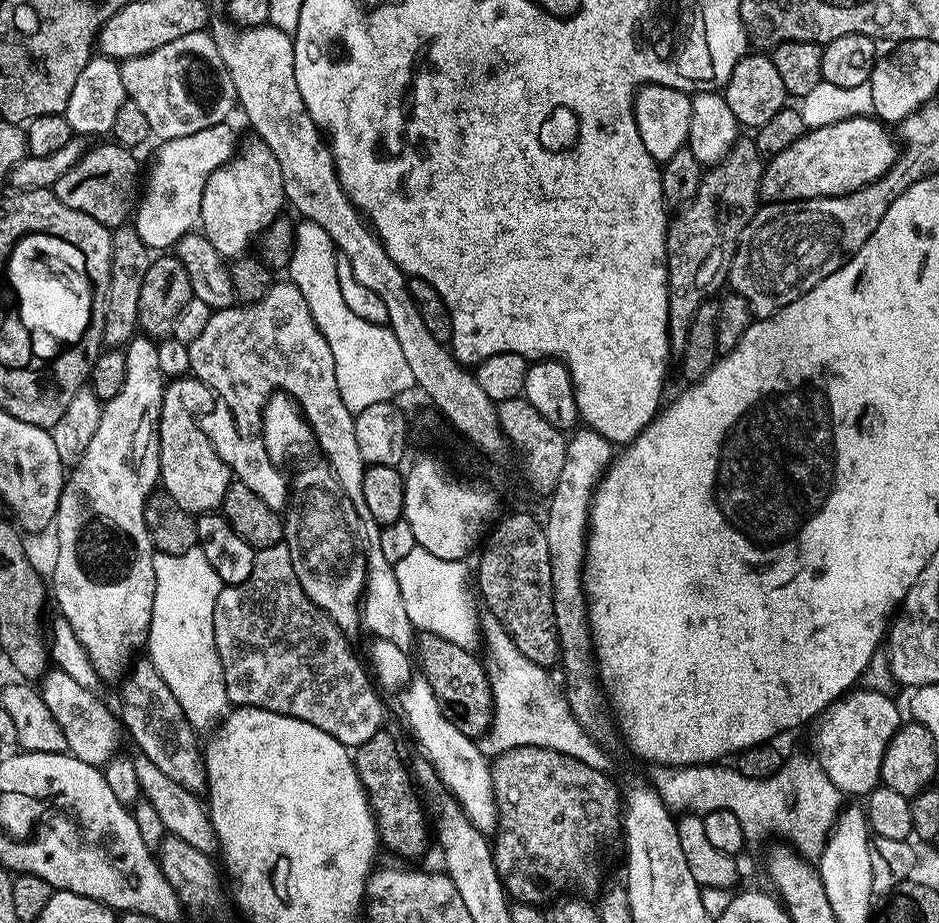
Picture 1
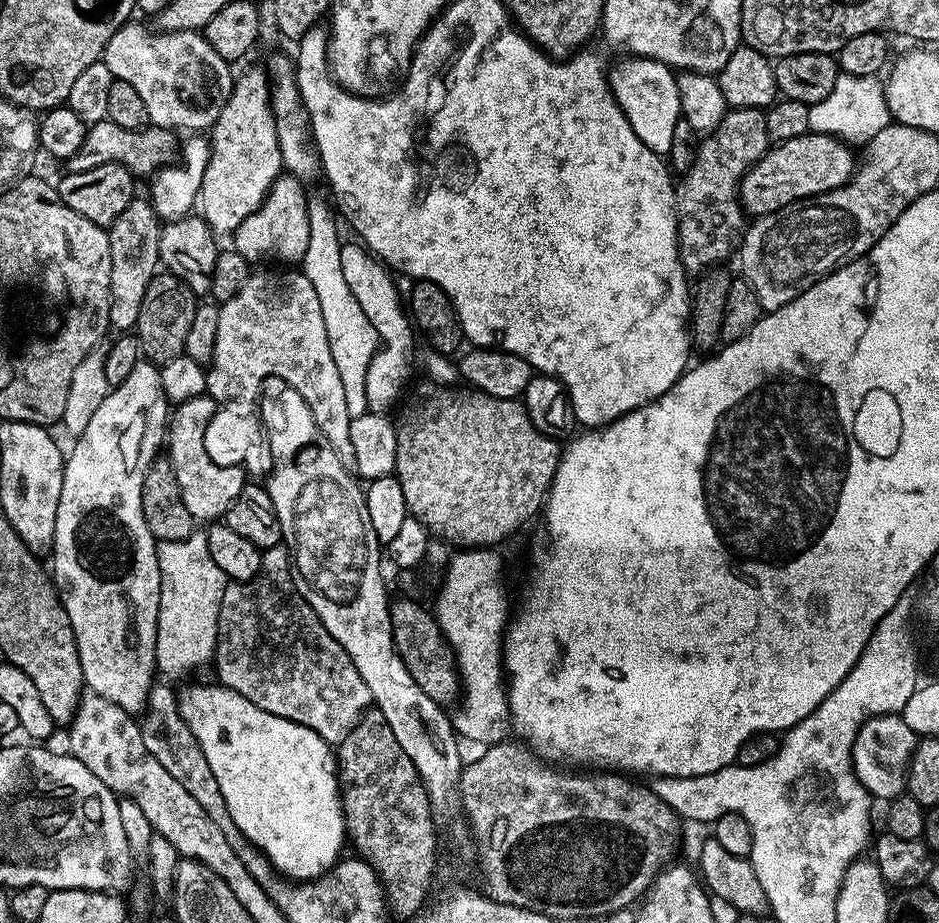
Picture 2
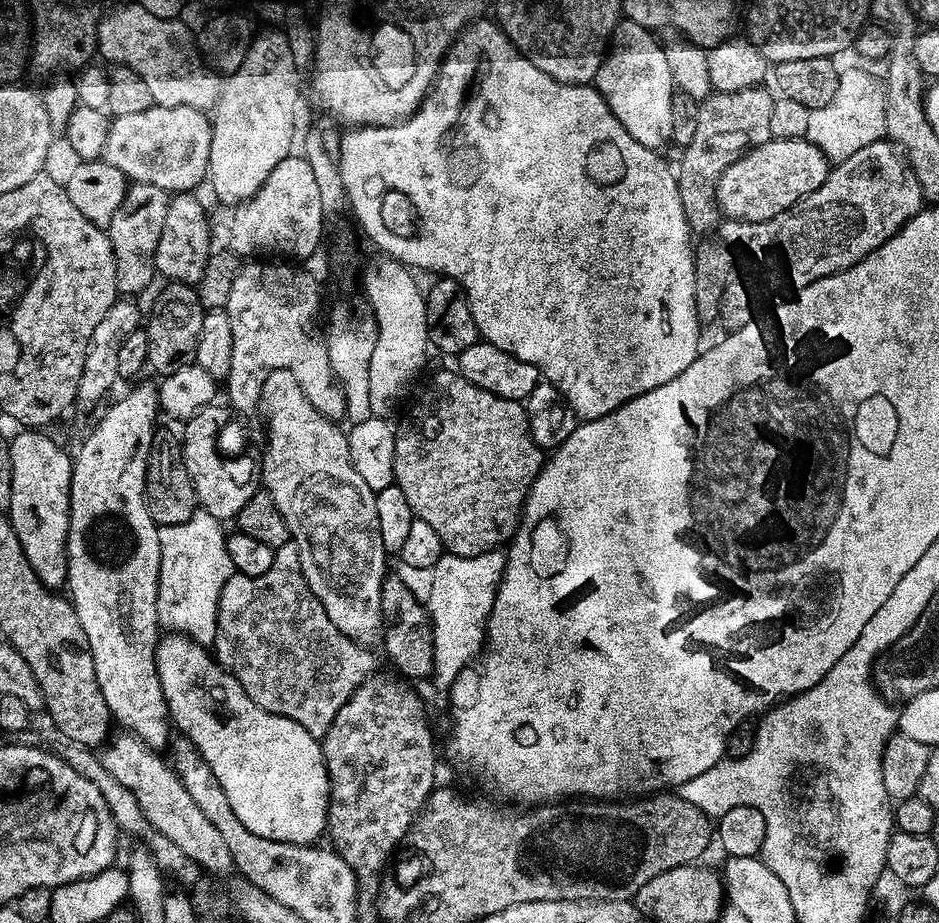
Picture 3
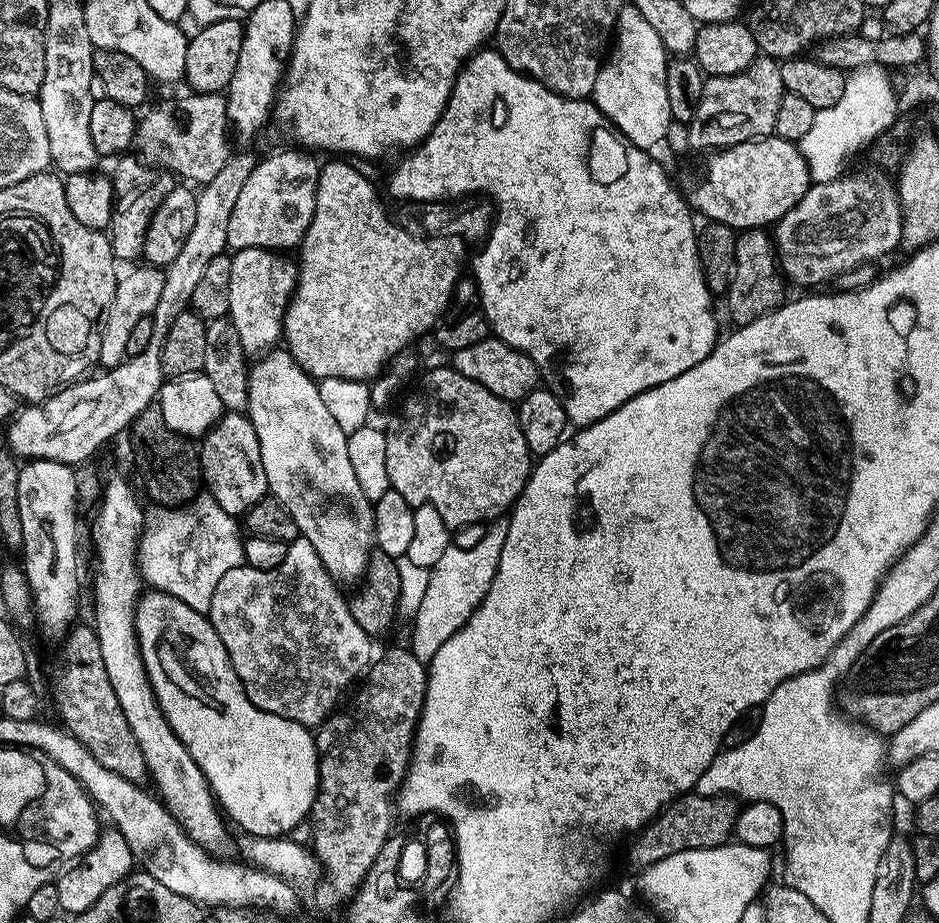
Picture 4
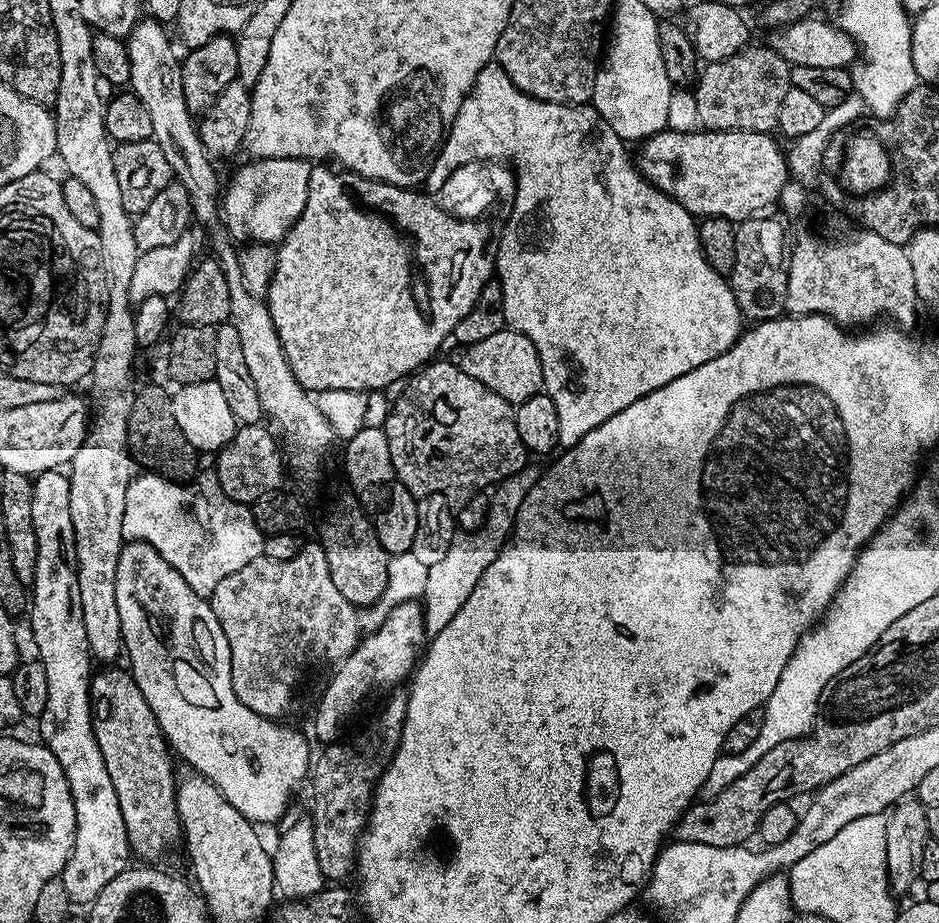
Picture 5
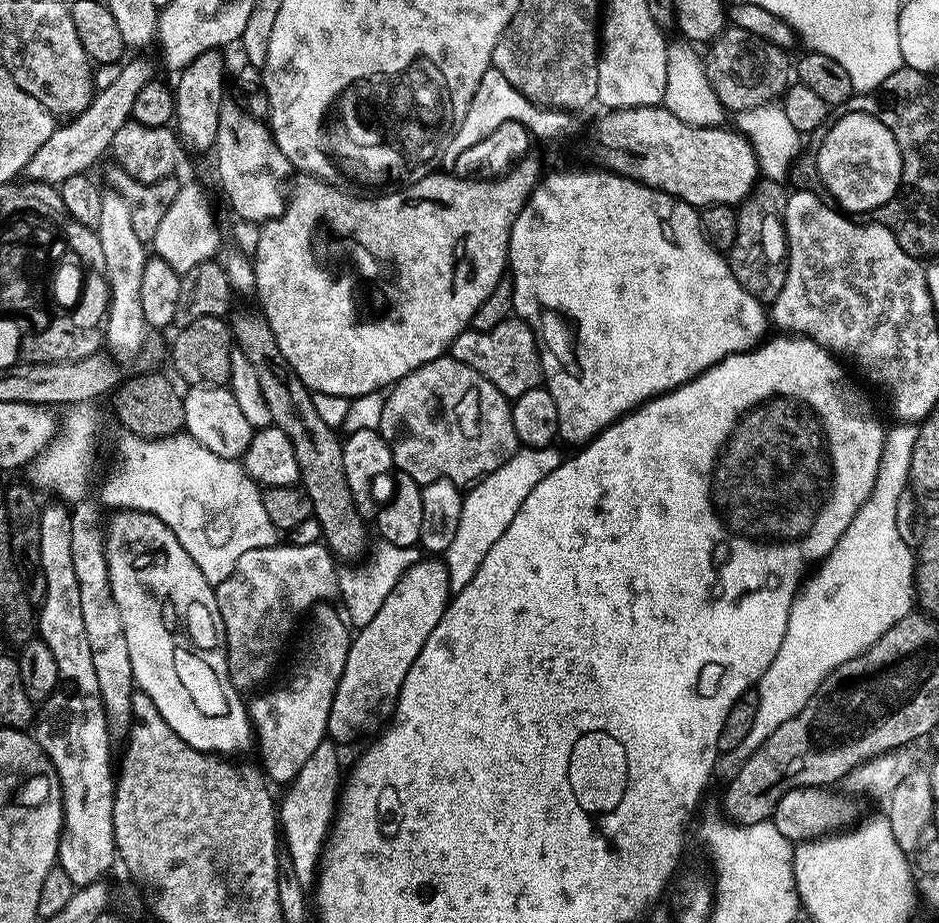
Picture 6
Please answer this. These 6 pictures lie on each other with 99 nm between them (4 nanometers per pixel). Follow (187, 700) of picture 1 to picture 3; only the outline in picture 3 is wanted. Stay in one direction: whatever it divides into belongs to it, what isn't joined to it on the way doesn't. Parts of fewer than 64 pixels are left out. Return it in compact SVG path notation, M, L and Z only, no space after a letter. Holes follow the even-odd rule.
M203 510L195 511L188 521L180 525L166 525L160 528L160 585L156 599L159 623L163 627L165 624L166 627L173 628L176 631L173 633L200 646L212 646L215 642L219 594L223 584L234 573L224 528L225 525L221 521L215 520L209 512Z

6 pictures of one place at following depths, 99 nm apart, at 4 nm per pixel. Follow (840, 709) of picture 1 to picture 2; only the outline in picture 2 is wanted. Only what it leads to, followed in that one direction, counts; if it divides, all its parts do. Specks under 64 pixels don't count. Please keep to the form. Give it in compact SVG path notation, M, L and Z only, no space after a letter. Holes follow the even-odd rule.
M903 715L873 716L864 721L852 744L852 766L869 797L892 802L905 795L909 762L917 741L917 729L906 726Z

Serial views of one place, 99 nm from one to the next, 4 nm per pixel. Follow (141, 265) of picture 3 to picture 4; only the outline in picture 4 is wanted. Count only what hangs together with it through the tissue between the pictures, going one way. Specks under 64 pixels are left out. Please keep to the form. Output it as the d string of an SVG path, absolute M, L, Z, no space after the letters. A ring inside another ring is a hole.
M134 154L121 155L115 162L117 164L110 172L110 179L116 197L108 232L114 257L122 261L139 257L149 222L164 198L175 188L176 178L172 172L150 165Z

